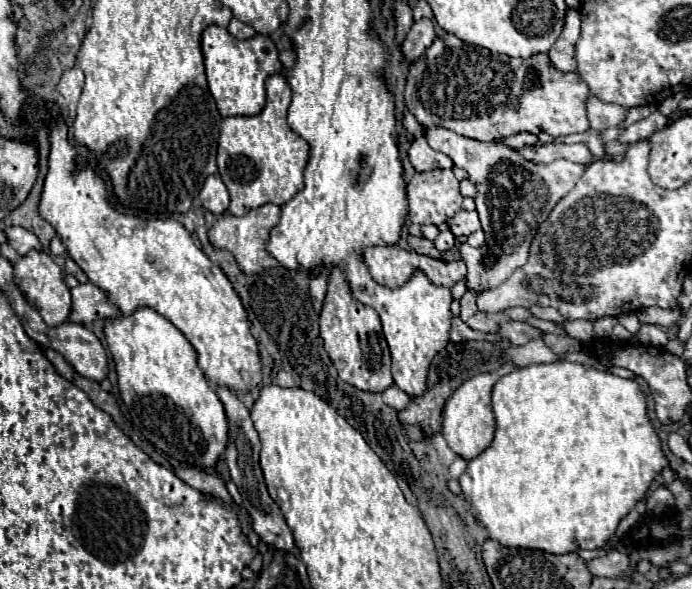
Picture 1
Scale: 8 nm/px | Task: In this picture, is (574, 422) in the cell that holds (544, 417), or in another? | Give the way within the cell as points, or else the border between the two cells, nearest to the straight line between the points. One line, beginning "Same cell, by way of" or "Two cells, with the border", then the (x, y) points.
Same cell, by way of (559, 415)

